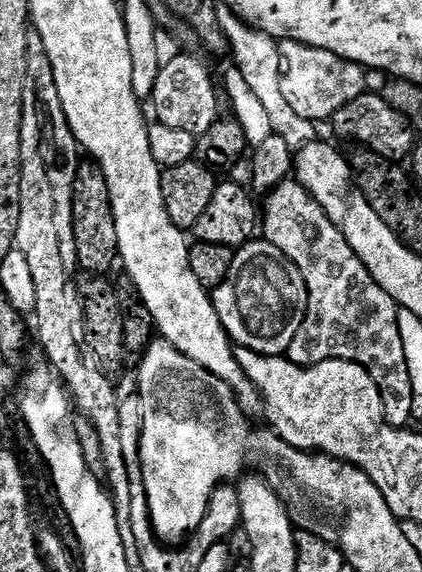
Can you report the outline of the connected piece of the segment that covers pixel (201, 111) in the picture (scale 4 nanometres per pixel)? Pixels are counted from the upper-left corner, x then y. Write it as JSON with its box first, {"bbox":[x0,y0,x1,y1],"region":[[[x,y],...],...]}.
{"bbox":[149,53,220,136],"region":[[[179,53],[172,57],[172,61],[163,63],[158,71],[154,91],[149,97],[149,102],[154,103],[153,118],[172,129],[181,129],[201,136],[208,132],[208,129],[212,129],[214,123],[220,119],[218,93],[220,97],[219,88],[214,88],[209,73],[192,56]]]}

